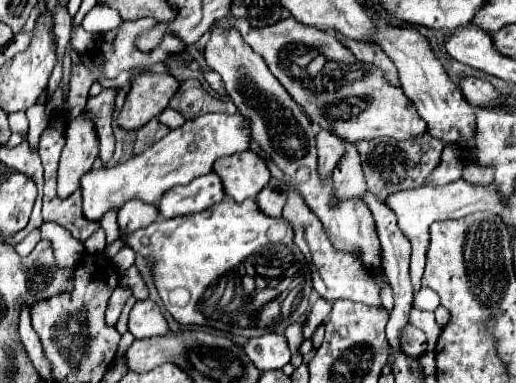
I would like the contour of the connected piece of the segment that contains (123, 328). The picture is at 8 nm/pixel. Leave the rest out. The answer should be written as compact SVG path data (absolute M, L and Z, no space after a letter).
M130 297L128 301L126 301L126 305L124 305L124 309L122 309L122 315L120 315L120 319L118 319L118 323L116 323L116 329L118 329L118 333L120 335L124 335L126 331L128 331L128 313L130 313L130 309L132 309L132 305L136 303L136 299L134 297Z

